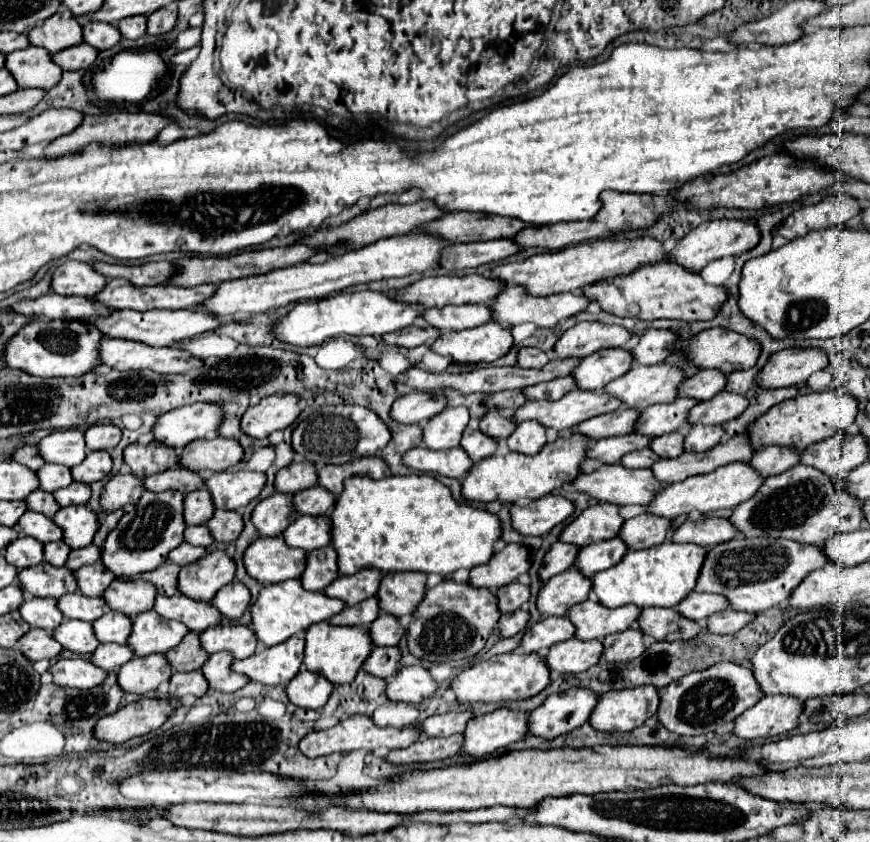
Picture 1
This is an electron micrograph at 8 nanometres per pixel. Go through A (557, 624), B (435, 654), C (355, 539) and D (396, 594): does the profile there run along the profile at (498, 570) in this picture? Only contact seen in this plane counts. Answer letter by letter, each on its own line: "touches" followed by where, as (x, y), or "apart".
A: apart
B: touches (481, 587)
C: touches (483, 563)
D: apart

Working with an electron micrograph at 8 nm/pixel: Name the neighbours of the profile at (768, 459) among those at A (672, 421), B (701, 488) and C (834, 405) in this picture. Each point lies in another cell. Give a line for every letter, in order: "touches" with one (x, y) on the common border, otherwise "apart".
A: apart
B: touches (757, 470)
C: touches (780, 445)

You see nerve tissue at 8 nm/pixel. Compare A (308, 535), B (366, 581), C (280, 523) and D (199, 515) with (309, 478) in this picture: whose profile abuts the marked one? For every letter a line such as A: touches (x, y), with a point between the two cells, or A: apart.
A: apart
B: apart
C: touches (284, 493)
D: apart

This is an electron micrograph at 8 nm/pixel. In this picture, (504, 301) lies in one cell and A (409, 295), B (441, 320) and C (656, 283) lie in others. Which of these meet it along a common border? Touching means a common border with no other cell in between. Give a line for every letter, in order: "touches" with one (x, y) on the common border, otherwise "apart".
A: touches (498, 294)
B: touches (490, 312)
C: touches (585, 296)

